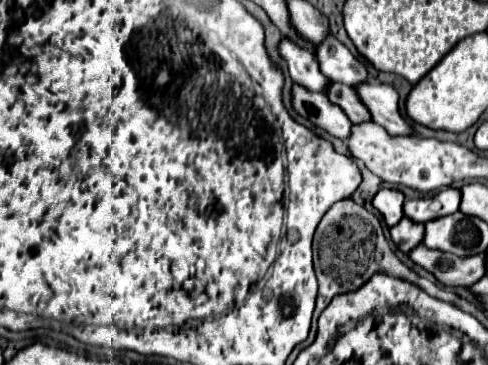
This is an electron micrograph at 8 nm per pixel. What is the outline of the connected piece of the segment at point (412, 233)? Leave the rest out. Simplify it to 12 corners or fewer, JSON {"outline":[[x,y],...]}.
{"outline":[[409,218],[391,228],[391,238],[401,252],[421,244],[423,224]]}

